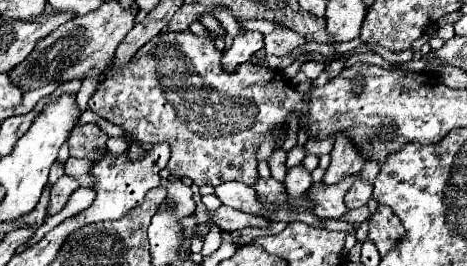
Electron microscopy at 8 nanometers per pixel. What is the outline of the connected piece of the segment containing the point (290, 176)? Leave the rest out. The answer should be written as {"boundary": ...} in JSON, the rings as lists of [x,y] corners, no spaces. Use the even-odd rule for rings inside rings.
{"boundary":[[[302,165],[292,167],[292,169],[286,173],[284,185],[286,185],[286,189],[288,189],[288,195],[292,195],[292,197],[302,195],[302,193],[312,185],[310,171],[306,171]]]}

